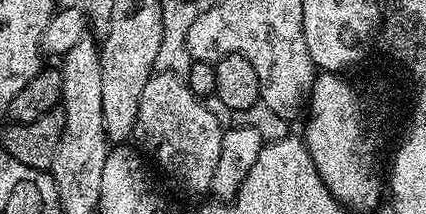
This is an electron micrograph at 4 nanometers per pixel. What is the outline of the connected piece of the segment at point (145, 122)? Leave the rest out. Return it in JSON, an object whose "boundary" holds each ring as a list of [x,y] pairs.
{"boundary":[[[155,73],[151,75],[148,85],[144,85],[144,93],[140,93],[140,105],[136,113],[136,125],[133,138],[138,139],[137,146],[147,156],[158,162],[158,167],[170,179],[175,179],[186,191],[210,191],[212,173],[216,173],[216,161],[220,161],[220,145],[224,123],[221,123],[208,108],[203,100],[193,95],[185,82],[175,75]]]}

